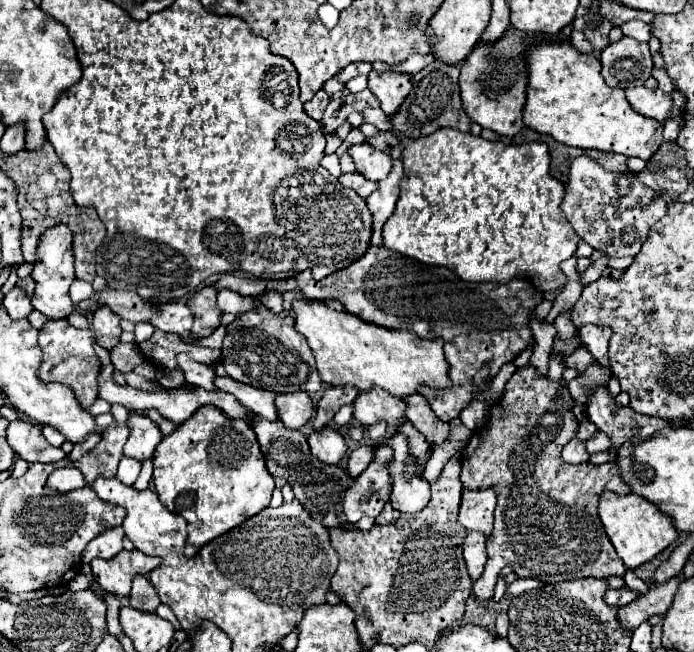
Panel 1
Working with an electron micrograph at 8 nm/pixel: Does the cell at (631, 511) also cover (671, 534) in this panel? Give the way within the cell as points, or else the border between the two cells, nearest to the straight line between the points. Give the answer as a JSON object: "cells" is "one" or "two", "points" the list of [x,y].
{"cells":"one","points":[[650,525]]}

